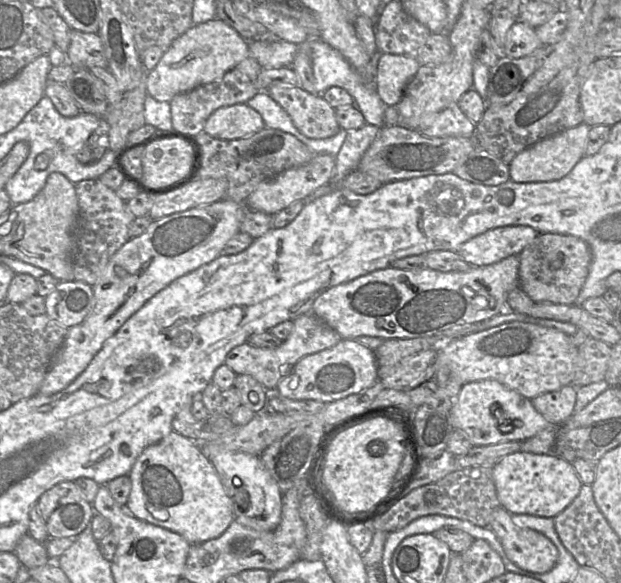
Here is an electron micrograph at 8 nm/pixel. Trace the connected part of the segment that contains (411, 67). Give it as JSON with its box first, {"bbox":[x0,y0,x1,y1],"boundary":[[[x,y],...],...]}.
{"bbox":[373,53,420,106],"boundary":[[[389,53],[380,55],[373,86],[387,106],[398,104],[407,83],[420,66],[417,59],[410,56]]]}

